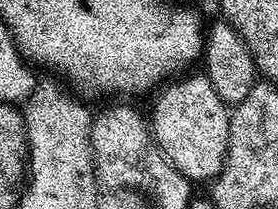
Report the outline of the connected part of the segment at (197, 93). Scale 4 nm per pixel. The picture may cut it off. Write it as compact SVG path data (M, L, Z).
M198 74L187 75L184 79L175 77L164 82L158 92L160 95L151 107L151 115L149 111L151 134L155 136L159 150L195 185L213 181L221 173L227 156L231 120L228 104L217 97L217 89L213 89L206 74Z

